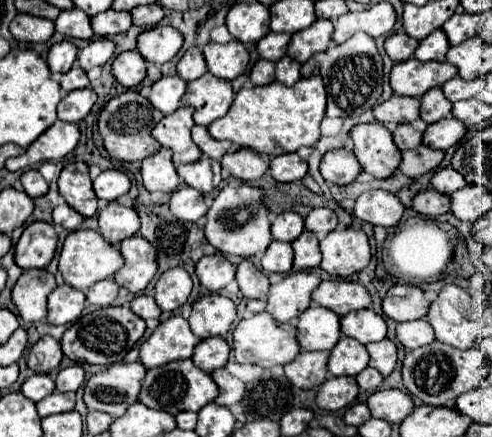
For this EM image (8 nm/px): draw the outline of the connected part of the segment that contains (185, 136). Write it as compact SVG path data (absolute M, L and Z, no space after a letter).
M179 107L175 113L165 115L157 127L153 129L153 137L173 151L173 163L175 167L181 163L193 163L201 159L199 147L191 139L191 127L193 127L193 109L191 107Z

